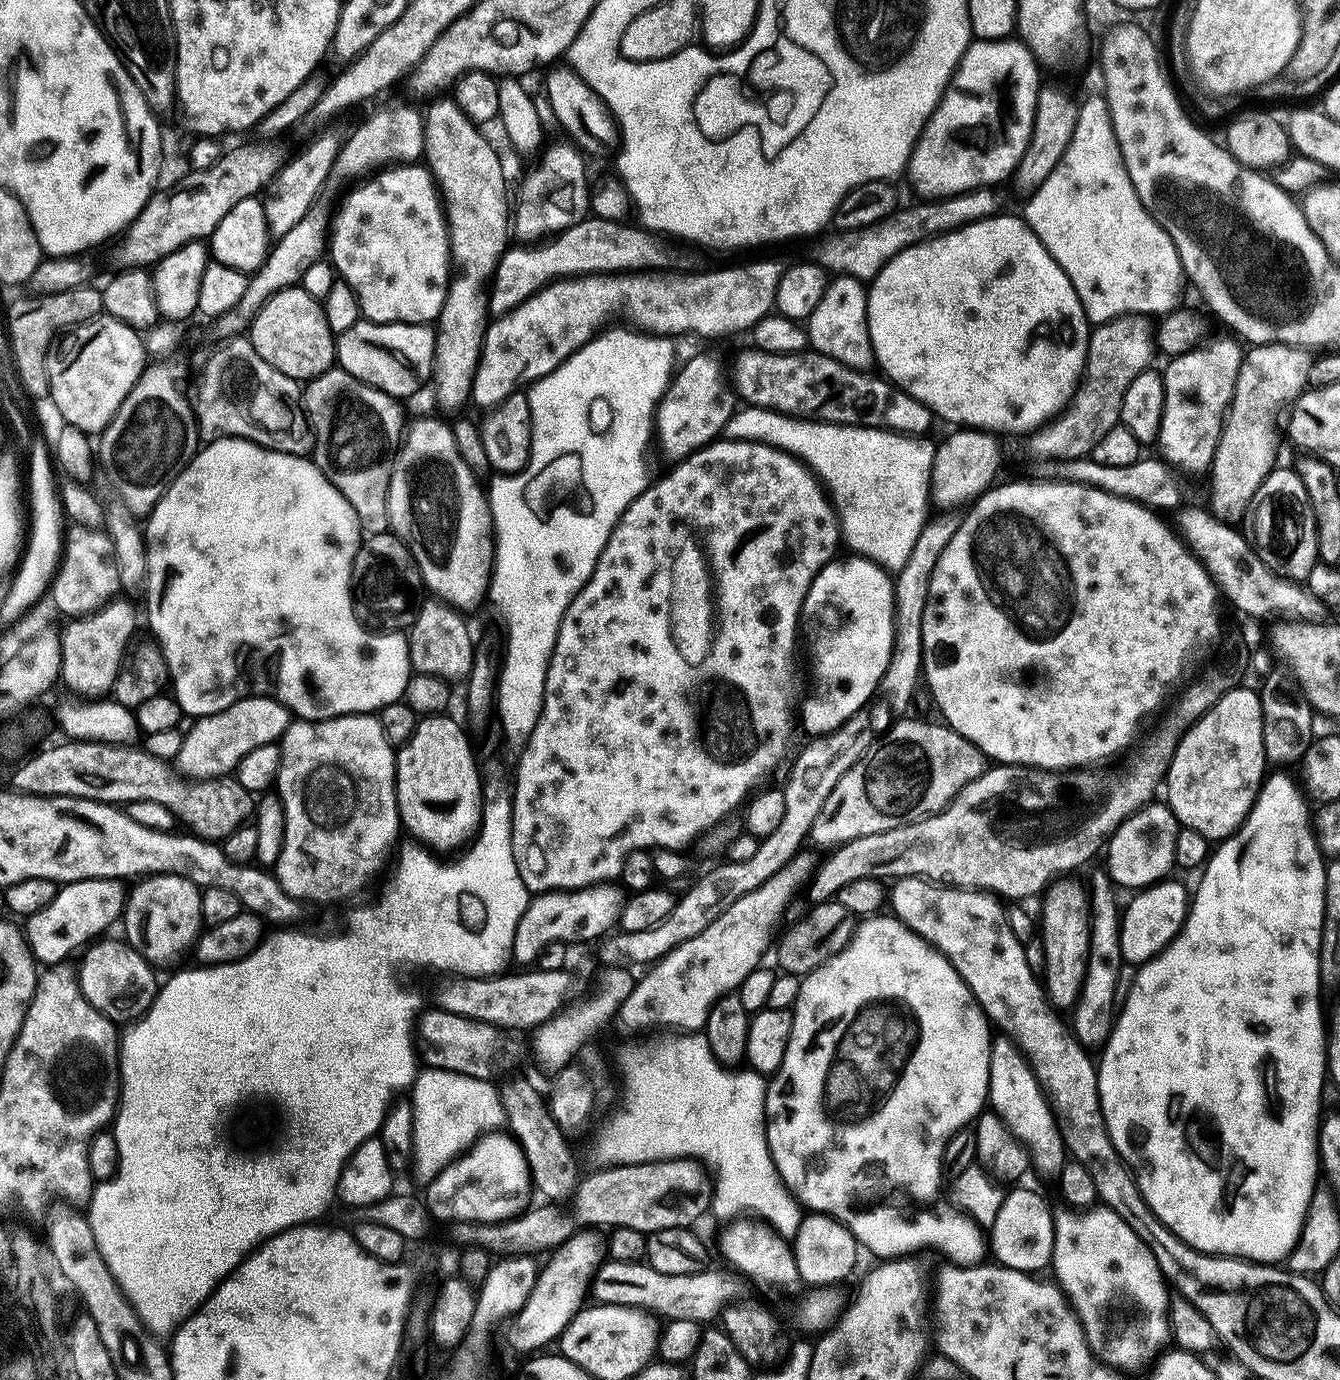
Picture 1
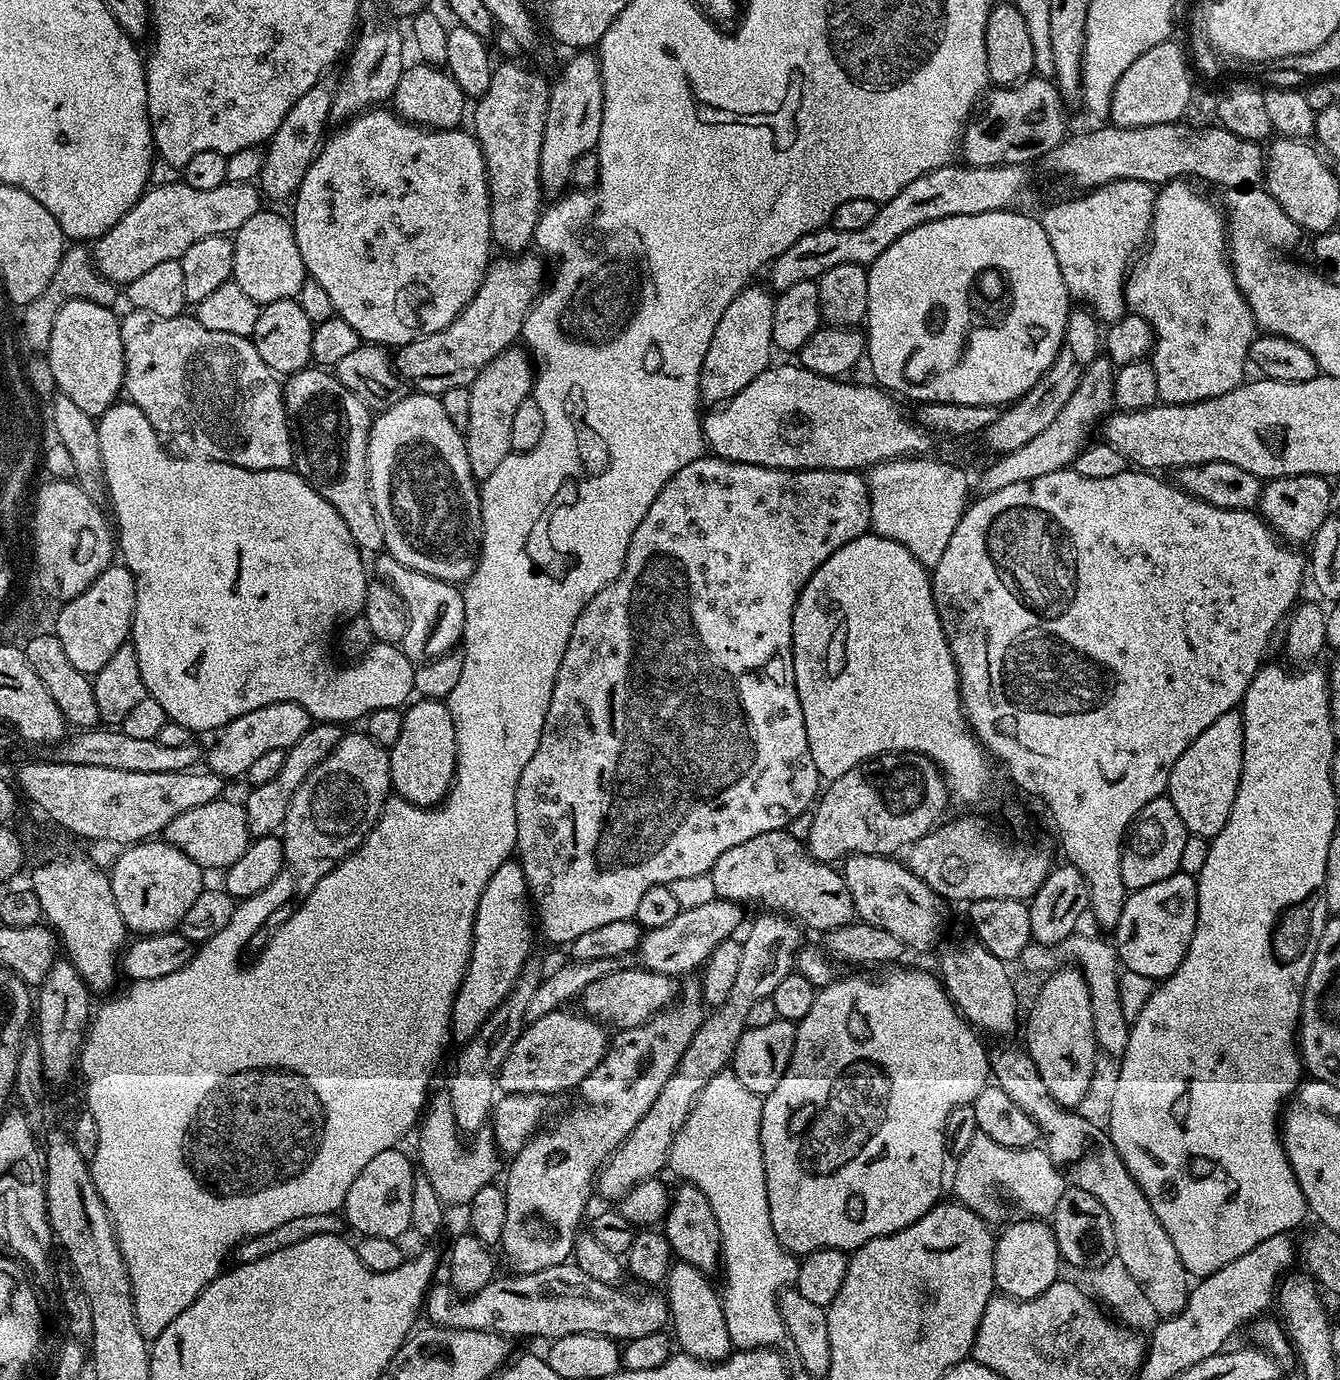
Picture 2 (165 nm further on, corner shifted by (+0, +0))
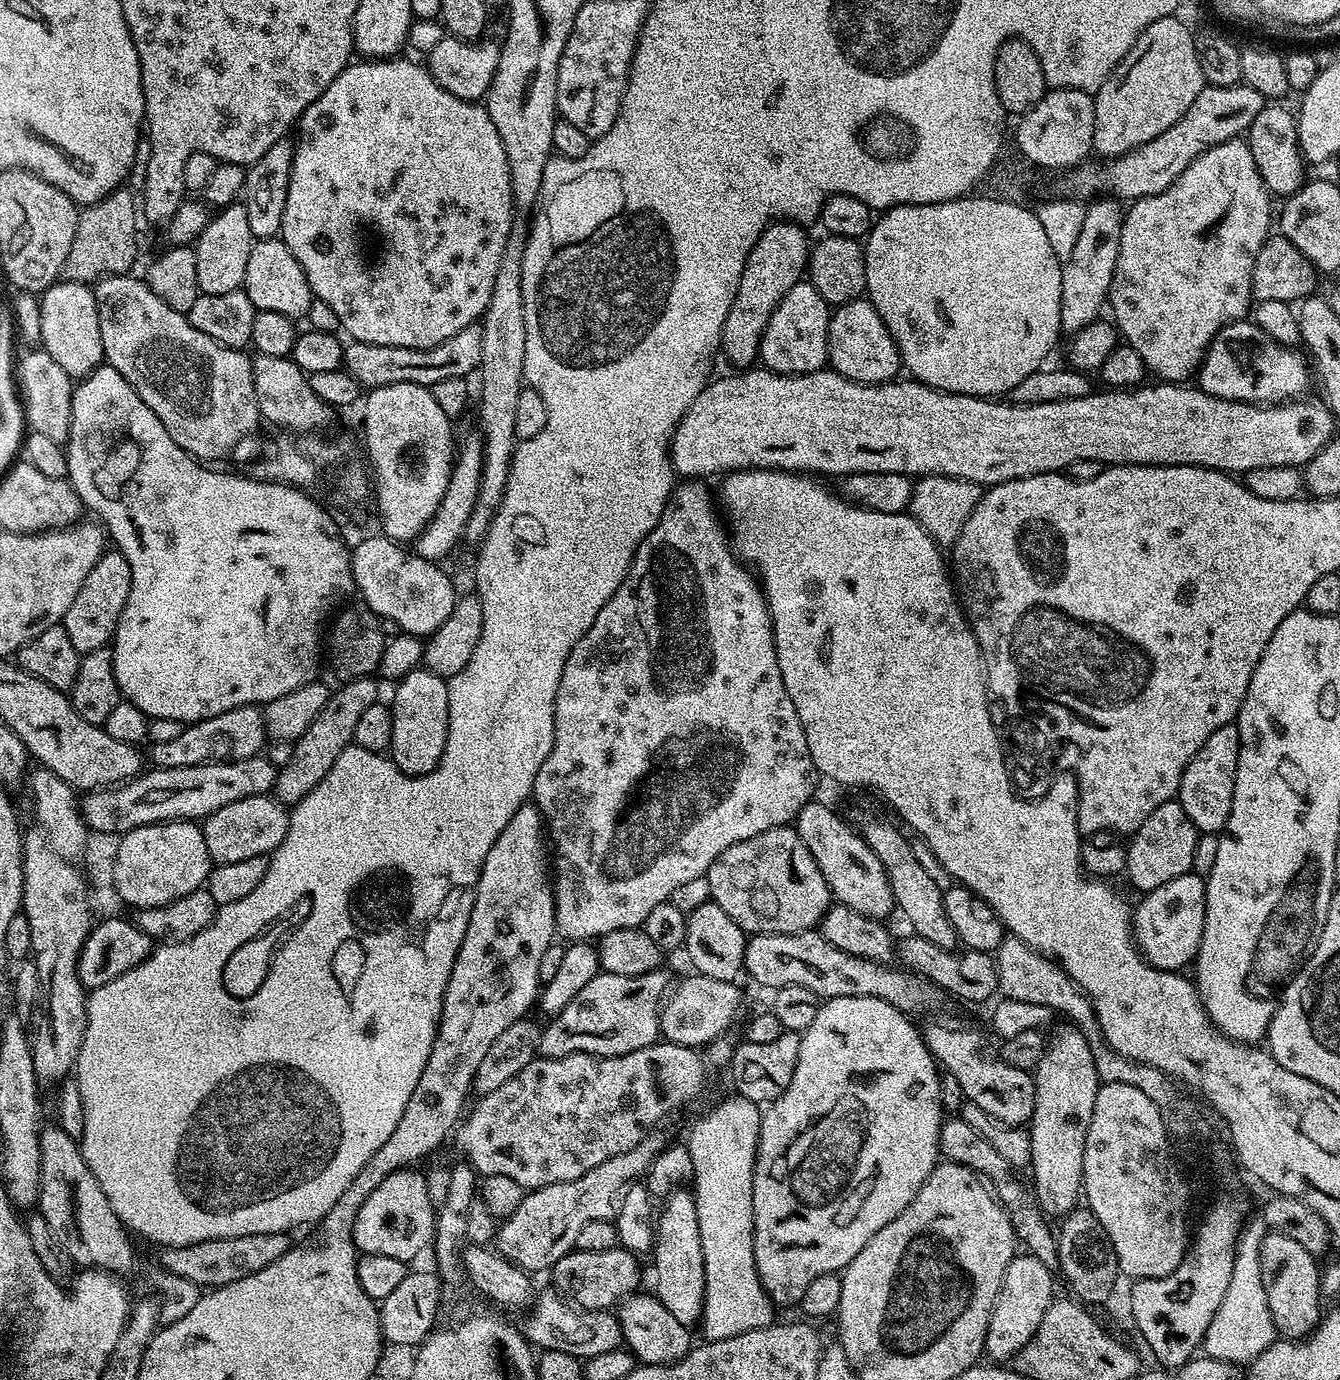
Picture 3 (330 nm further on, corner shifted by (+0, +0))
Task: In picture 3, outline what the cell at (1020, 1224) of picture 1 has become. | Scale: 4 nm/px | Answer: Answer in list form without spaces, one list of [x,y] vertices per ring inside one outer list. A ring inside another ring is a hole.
[[[1017,1254],[1006,1266],[1002,1286],[996,1295],[996,1301],[990,1314],[988,1333],[984,1343],[984,1356],[992,1362],[1011,1361],[1034,1338],[1038,1326],[1042,1326],[1042,1317],[1054,1299],[1052,1293],[1053,1269],[1047,1268],[1038,1258],[1029,1254]]]

